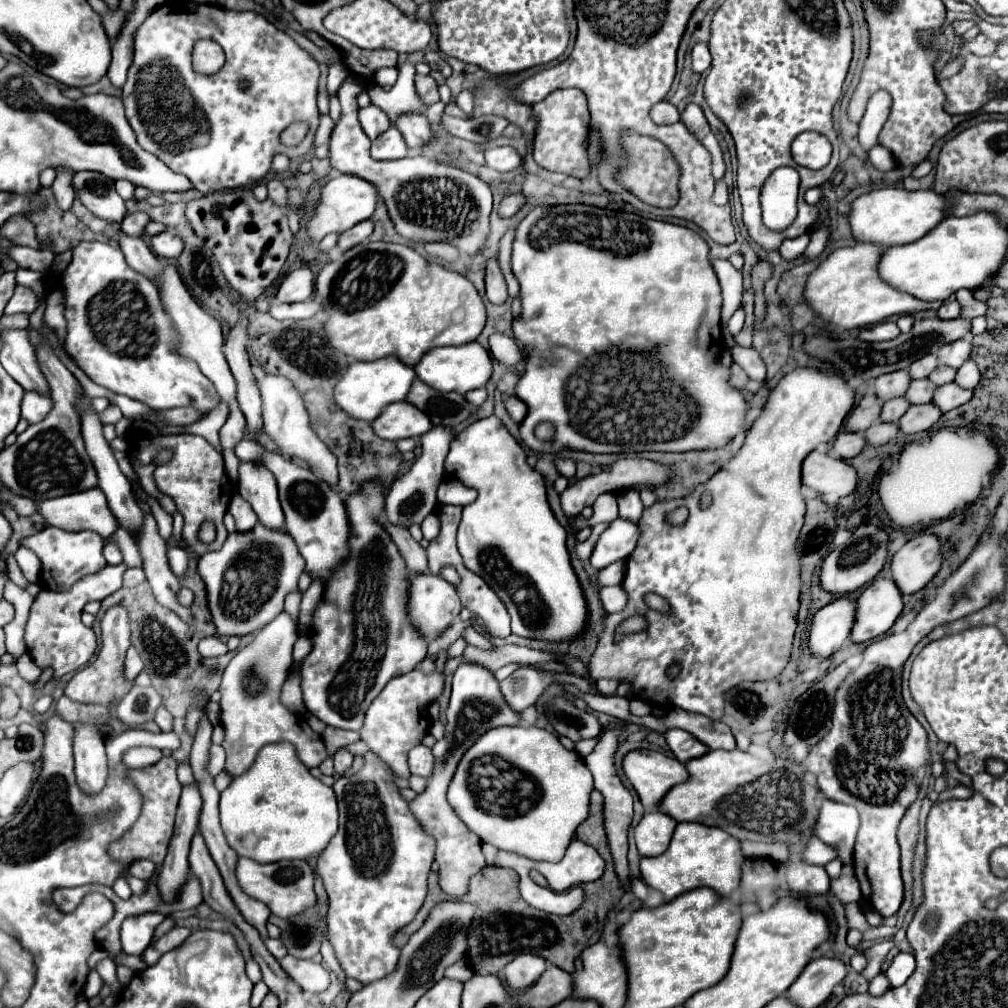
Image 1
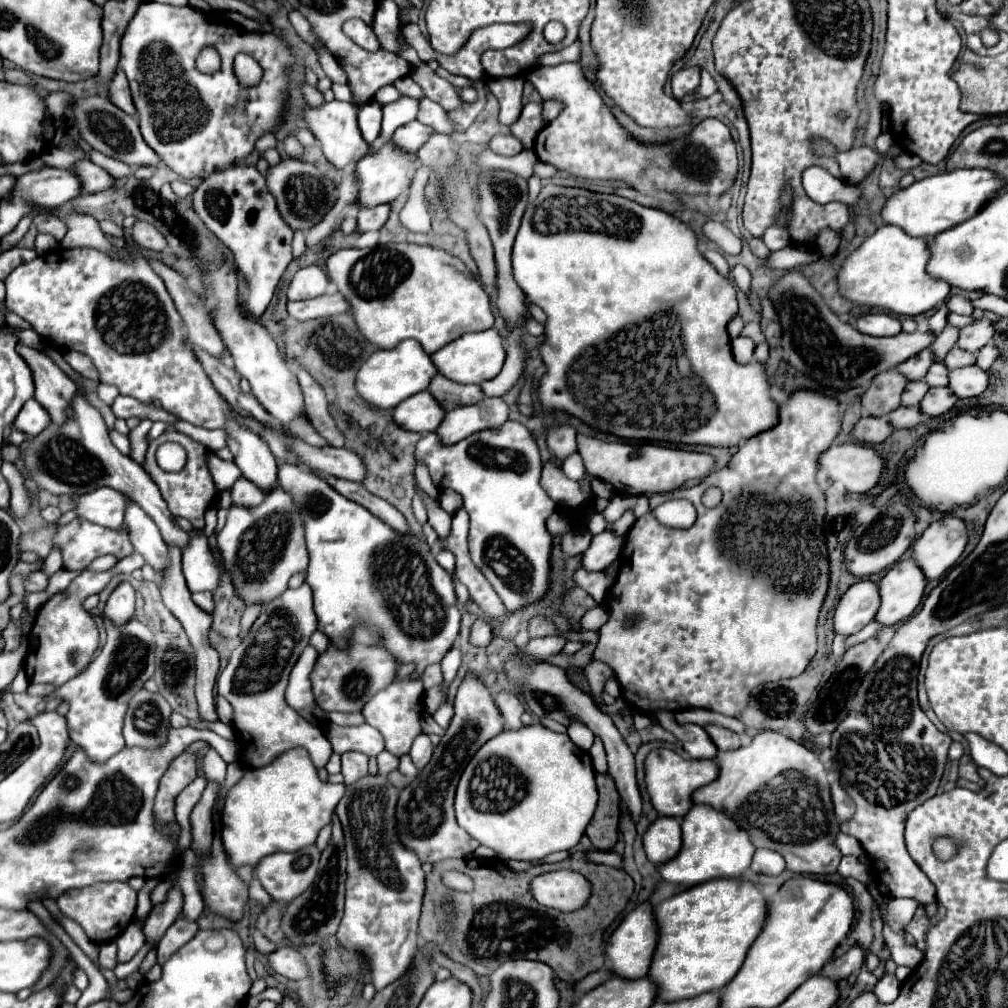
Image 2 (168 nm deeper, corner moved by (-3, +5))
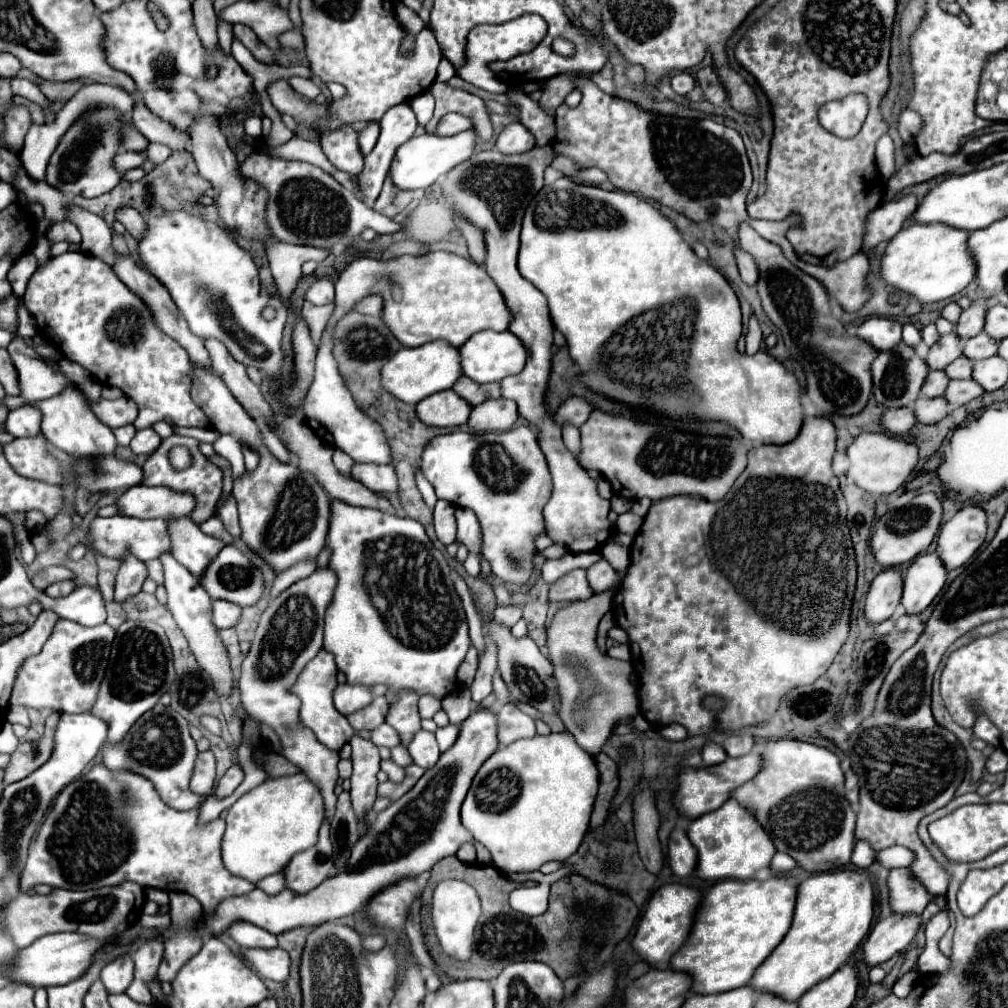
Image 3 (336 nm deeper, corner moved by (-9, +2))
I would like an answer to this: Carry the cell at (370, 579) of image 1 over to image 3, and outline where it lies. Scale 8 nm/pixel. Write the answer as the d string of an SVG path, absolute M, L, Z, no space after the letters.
M342 683L334 691L334 705L342 715L352 715L370 703L372 703L372 693L370 693L370 687L366 685Z

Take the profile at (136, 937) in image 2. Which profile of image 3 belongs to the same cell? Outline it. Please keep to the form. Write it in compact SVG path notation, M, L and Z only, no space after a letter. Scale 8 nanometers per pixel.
M122 955L116 957L114 961L110 961L102 971L100 971L100 981L104 983L106 993L114 995L114 993L124 993L128 989L128 985L132 983L132 957L130 955Z

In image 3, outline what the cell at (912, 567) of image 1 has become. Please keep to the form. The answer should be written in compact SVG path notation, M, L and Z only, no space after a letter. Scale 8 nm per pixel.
M966 505L940 527L936 553L948 569L962 567L984 543L986 529L986 511L978 505Z

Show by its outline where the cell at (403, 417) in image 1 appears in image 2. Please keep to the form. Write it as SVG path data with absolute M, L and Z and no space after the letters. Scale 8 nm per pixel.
M418 392L406 400L402 400L402 404L398 404L392 412L394 422L408 430L408 432L418 432L418 434L426 434L426 432L434 432L438 428L438 424L444 418L442 408L438 406L438 402L430 396L430 392Z

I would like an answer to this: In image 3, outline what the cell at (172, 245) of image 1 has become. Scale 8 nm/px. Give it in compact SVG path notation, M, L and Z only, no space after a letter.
M120 207L116 211L116 221L120 221L134 239L140 239L140 235L144 235L142 233L144 231L144 219L134 207Z

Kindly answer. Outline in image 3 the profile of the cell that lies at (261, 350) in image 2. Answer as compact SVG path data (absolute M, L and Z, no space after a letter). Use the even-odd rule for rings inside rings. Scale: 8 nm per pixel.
M168 211L158 217L146 217L146 231L144 237L138 241L138 257L144 269L148 269L172 295L178 311L184 315L188 321L190 329L194 335L202 339L218 339L228 347L228 353L238 361L244 363L246 367L254 365L268 377L276 379L280 375L282 367L282 349L280 349L280 339L282 331L286 325L288 311L280 299L270 299L260 295L260 279L258 279L258 267L252 261L250 253L246 253L230 235L228 229L200 219L196 215L190 215L186 211ZM266 305L276 307L276 319L274 321L264 321L260 317L262 309Z

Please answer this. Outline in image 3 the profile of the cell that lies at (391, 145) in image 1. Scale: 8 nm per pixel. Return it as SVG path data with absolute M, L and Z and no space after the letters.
M448 113L436 127L436 135L456 135L464 129L472 129L472 119L460 113Z

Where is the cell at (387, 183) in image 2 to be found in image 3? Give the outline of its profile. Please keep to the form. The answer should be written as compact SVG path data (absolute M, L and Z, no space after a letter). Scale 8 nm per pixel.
M468 129L462 131L458 135L452 137L442 137L442 135L420 135L420 137L412 137L408 139L408 143L404 143L390 165L390 175L392 181L400 187L400 189L408 189L408 191L424 191L426 187L430 187L432 183L438 181L440 175L448 173L452 167L456 167L458 163L466 161L476 147L476 131Z

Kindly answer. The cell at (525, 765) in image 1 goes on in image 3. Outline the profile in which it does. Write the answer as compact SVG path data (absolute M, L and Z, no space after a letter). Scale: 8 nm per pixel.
M570 733L518 739L508 747L500 747L480 767L462 803L462 823L472 833L472 837L490 851L492 861L500 871L536 871L548 861L564 861L576 853L588 829L596 793L598 769L594 757L586 753Z

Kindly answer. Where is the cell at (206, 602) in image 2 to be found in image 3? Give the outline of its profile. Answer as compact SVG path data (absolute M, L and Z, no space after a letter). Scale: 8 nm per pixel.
M214 601L214 607L212 607L212 621L216 623L218 629L236 627L236 623L240 621L240 613L242 613L242 607L236 607L234 603L228 603L228 601Z

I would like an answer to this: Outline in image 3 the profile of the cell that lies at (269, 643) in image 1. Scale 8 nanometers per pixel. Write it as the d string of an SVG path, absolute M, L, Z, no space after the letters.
M330 567L316 569L310 577L296 581L270 601L270 605L260 617L252 649L242 663L242 675L238 681L244 709L250 711L254 719L266 723L280 735L282 755L294 765L298 765L304 775L308 775L308 779L320 789L329 822L332 821L332 811L336 807L334 787L338 781L336 765L340 757L336 751L328 751L316 737L310 735L310 731L304 731L304 727L300 727L300 699L290 693L290 687L298 679L306 663L314 659L322 649L324 613L334 597L336 581L336 573Z

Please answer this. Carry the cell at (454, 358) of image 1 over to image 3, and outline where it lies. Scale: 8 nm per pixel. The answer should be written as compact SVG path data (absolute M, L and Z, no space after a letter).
M480 331L460 347L462 355L462 367L464 375L470 379L476 379L476 383L492 383L492 381L502 381L504 377L518 375L524 365L526 365L526 347L524 343L510 331L496 333L496 331Z

